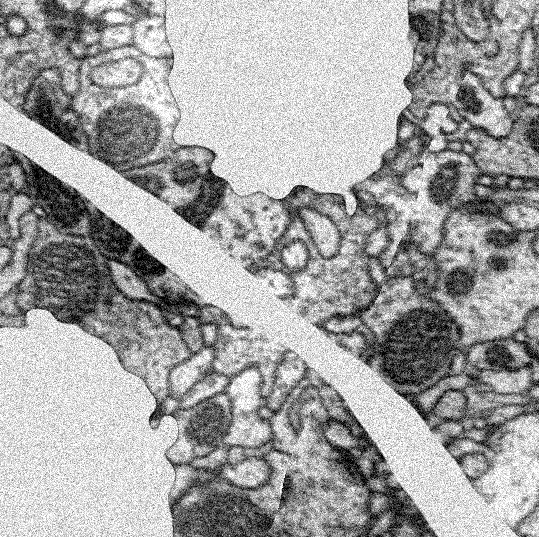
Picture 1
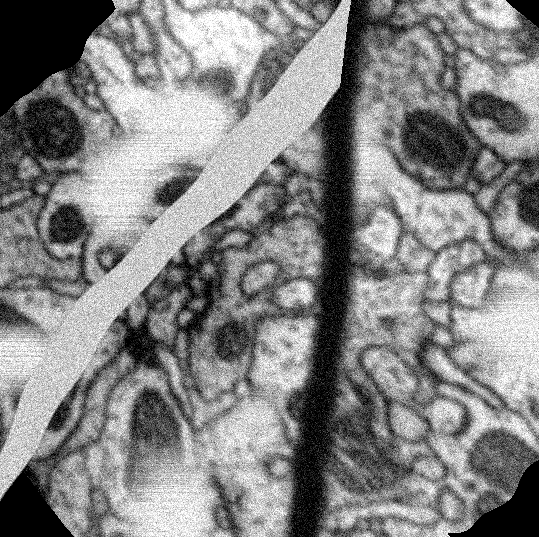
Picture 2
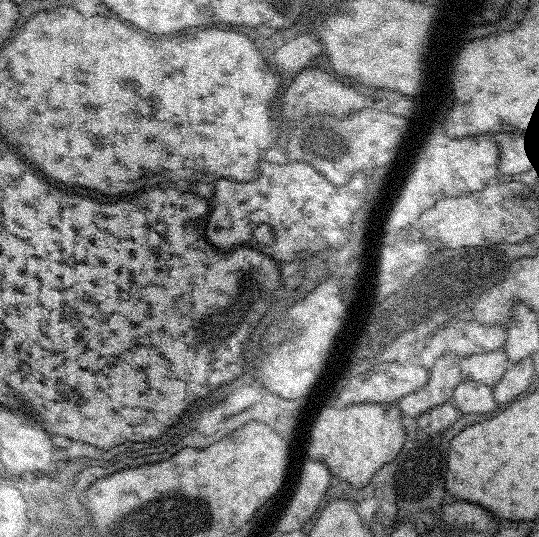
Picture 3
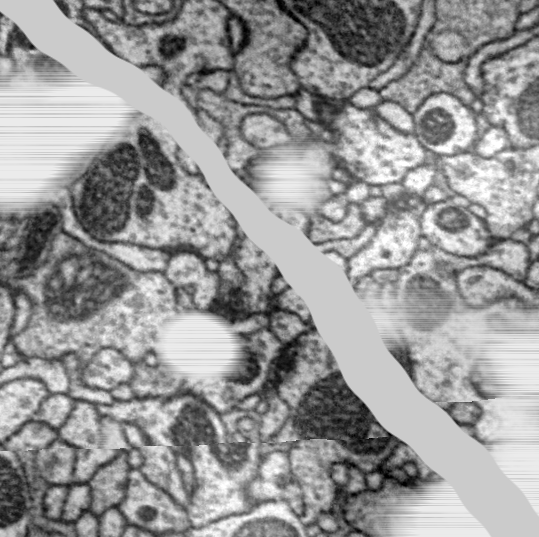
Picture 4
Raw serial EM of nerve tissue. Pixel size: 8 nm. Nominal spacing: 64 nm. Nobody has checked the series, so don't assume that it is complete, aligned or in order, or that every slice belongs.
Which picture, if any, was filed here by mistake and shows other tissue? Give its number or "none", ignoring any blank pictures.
3

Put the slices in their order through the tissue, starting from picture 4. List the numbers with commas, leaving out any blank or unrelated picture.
4, 2, 1

